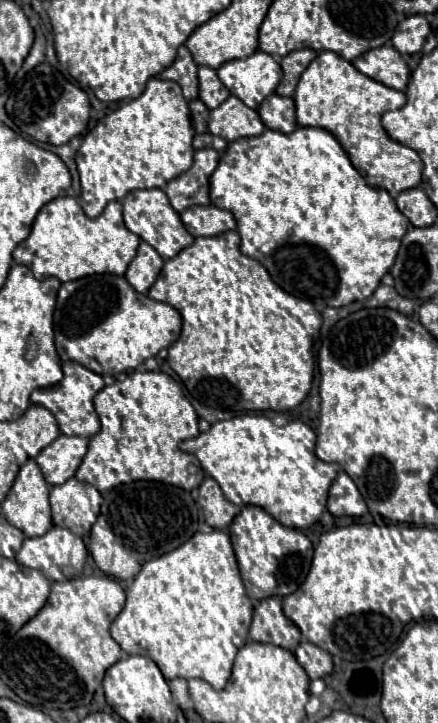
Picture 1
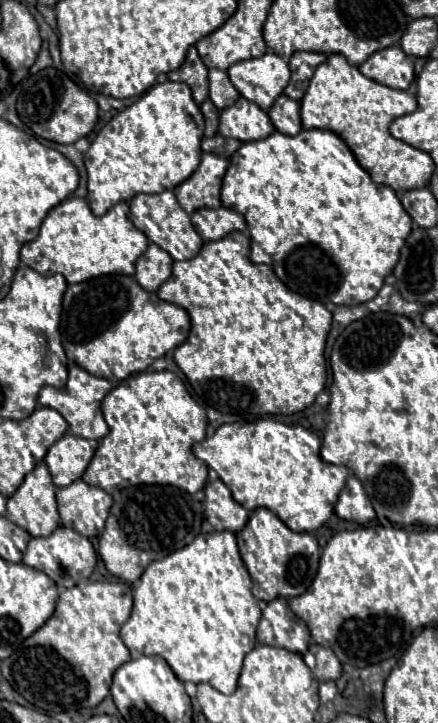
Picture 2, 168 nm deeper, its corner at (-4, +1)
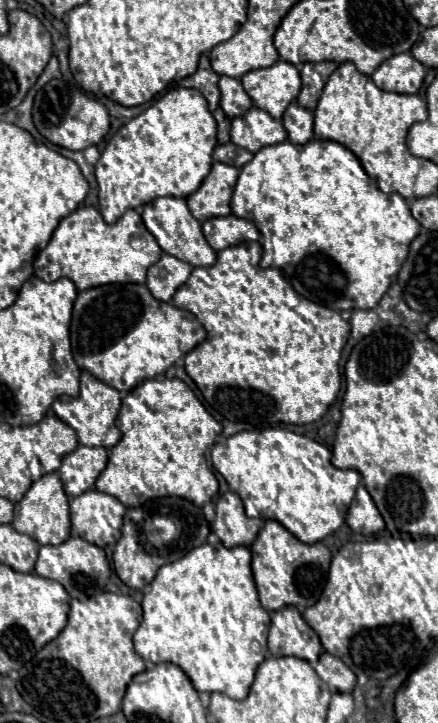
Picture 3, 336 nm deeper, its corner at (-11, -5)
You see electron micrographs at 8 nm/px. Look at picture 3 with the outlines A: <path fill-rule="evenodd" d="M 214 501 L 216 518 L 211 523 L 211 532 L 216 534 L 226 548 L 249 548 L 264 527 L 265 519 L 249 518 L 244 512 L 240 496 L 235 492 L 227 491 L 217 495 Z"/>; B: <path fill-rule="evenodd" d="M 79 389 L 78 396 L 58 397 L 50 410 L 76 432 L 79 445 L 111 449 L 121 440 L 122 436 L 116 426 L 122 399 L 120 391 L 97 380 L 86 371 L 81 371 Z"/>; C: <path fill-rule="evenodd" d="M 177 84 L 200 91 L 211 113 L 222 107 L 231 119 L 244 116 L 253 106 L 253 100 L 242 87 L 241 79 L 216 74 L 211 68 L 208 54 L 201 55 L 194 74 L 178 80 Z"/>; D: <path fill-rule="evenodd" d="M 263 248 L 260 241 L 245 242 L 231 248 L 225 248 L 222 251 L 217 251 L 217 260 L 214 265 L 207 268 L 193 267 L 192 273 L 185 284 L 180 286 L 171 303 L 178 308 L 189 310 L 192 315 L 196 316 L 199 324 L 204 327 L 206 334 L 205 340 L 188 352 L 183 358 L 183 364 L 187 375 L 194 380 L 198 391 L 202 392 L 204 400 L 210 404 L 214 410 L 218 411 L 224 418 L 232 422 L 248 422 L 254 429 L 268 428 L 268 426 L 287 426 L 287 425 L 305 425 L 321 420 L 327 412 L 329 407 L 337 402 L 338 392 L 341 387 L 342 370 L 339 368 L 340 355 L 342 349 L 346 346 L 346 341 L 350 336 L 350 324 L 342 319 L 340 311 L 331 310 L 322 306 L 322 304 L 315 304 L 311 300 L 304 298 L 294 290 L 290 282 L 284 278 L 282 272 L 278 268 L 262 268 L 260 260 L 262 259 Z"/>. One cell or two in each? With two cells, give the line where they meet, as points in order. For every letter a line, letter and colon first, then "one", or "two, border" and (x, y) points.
A: one
B: one
C: two, border (220, 76), (218, 80), (220, 92), (219, 106)
D: one

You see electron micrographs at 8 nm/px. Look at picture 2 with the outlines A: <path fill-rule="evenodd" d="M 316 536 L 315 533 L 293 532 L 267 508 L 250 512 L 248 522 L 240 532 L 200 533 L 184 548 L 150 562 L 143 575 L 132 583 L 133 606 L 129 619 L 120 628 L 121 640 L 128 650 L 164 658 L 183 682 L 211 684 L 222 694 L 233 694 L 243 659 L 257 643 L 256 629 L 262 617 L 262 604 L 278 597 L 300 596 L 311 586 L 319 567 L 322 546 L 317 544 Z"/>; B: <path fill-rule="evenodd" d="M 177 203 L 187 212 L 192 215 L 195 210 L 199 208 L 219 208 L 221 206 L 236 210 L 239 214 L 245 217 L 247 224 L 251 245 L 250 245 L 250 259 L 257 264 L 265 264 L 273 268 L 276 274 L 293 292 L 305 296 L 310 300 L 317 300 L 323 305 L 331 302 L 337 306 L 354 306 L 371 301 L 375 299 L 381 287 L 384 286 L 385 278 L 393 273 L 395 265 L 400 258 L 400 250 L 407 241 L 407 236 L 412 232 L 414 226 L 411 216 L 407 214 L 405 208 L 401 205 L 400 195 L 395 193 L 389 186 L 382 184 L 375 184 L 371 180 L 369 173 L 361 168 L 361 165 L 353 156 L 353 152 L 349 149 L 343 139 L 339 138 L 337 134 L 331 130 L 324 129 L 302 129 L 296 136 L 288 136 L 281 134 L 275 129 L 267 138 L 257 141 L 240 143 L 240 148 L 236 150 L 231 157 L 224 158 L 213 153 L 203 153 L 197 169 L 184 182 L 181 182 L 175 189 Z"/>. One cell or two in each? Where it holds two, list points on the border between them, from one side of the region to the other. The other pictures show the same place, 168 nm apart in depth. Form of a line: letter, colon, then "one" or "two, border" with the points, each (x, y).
A: two, border (236, 533), (237, 549), (251, 580), (251, 593), (261, 604)
B: two, border (228, 158), (228, 165), (224, 171), (219, 191), (222, 205)

